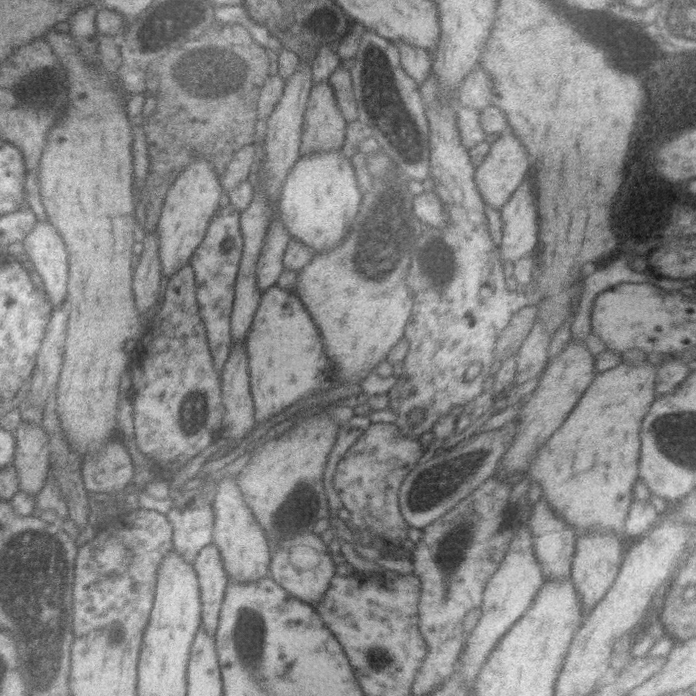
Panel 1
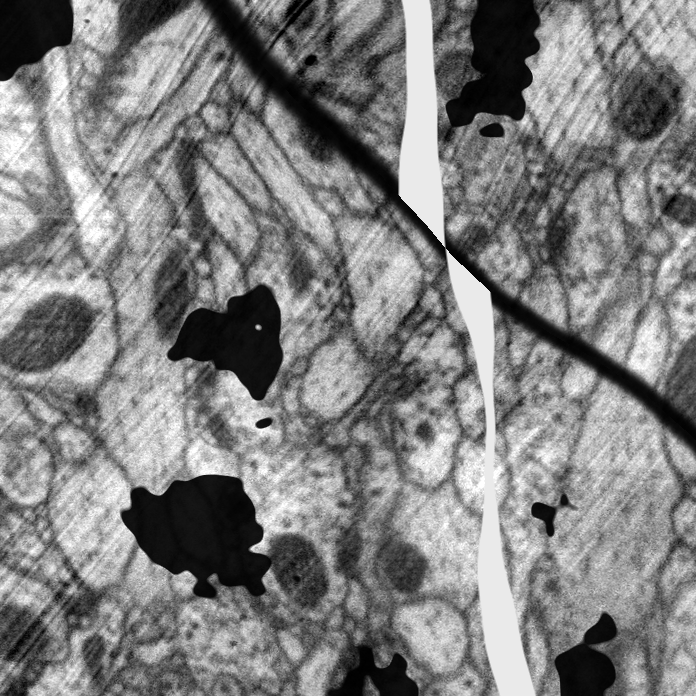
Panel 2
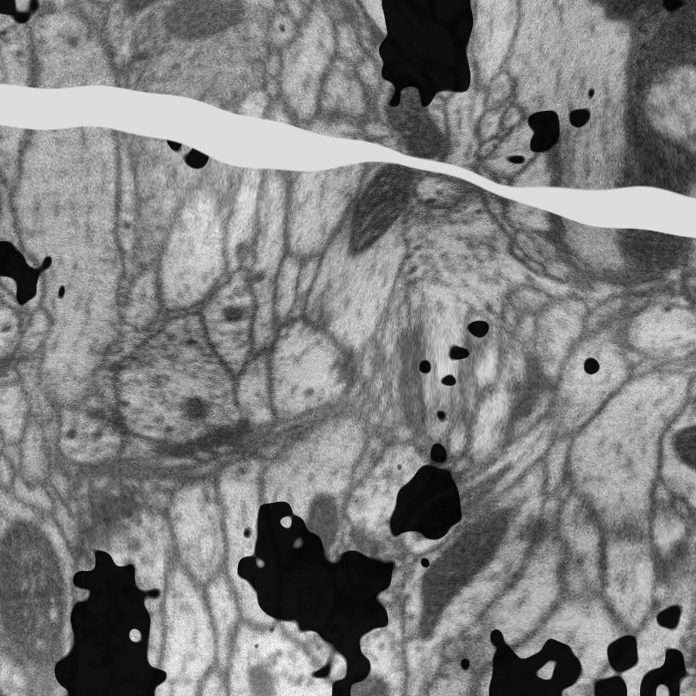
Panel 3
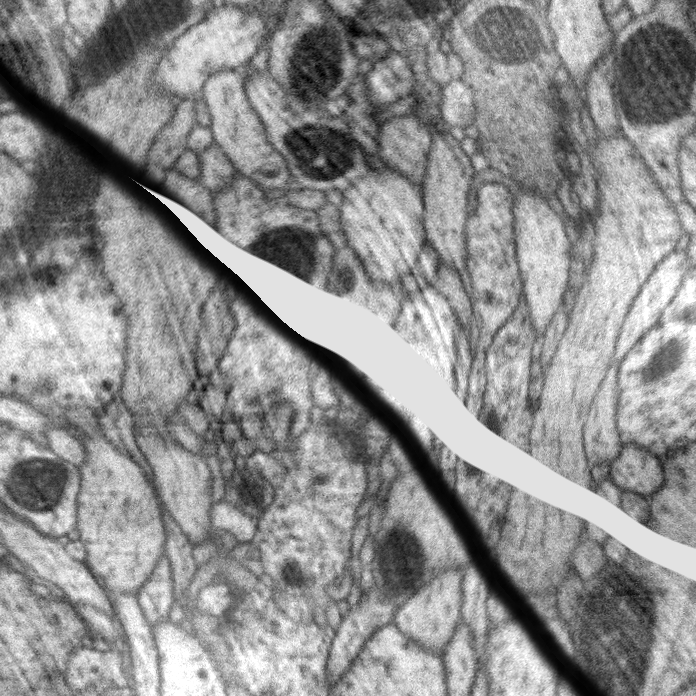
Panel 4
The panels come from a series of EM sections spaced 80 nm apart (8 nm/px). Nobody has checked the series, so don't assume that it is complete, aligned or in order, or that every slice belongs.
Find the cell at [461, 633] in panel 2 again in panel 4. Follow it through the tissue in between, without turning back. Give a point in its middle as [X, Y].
[430, 613]

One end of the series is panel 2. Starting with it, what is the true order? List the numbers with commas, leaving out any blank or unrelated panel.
2, 4, 1, 3

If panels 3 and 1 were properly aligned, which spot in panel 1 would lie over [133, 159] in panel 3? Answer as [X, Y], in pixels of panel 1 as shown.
[146, 134]

